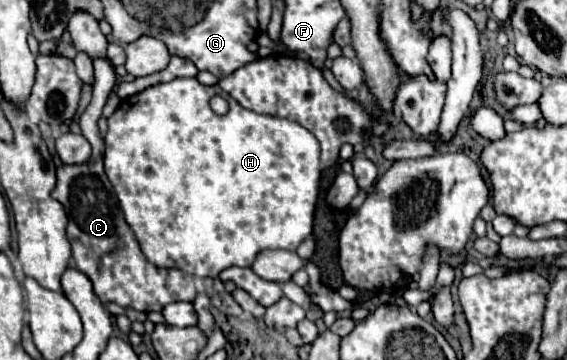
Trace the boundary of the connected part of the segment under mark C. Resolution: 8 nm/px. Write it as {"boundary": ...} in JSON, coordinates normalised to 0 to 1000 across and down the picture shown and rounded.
{"boundary":[[[171,161],[164,183],[168,183],[164,278],[153,294],[153,306],[146,311],[146,322],[139,328],[143,372],[160,394],[164,428],[150,456],[101,467],[101,511],[90,533],[90,544],[111,567],[122,600],[118,656],[125,672],[129,733],[136,750],[157,767],[157,778],[164,783],[164,806],[182,844],[203,839],[217,856],[238,856],[249,867],[266,867],[266,861],[280,867],[298,839],[312,839],[312,833],[337,839],[347,817],[344,772],[312,744],[295,750],[295,744],[280,744],[266,733],[263,722],[256,722],[231,633],[217,611],[210,556],[182,472],[185,394],[175,378],[175,356],[171,356],[178,306],[203,239],[203,200],[199,200],[199,183],[182,161]]]}

